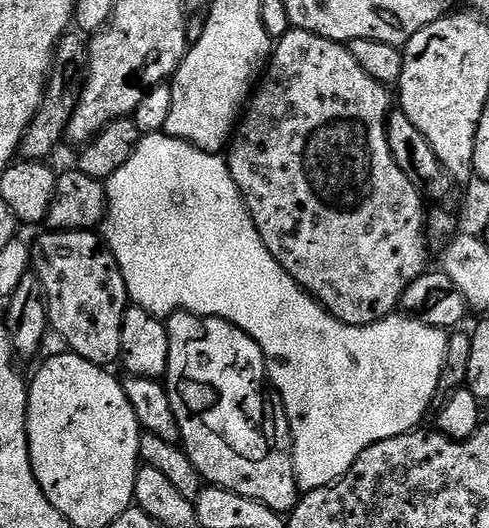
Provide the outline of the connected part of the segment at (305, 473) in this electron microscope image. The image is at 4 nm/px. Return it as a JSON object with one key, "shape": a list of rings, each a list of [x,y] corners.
{"shape":[[[165,133],[142,135],[138,140],[136,153],[132,153],[132,157],[128,157],[128,165],[120,165],[120,169],[116,169],[114,176],[105,180],[104,186],[108,202],[100,231],[104,236],[105,246],[114,256],[116,265],[124,277],[127,300],[133,306],[159,317],[169,317],[178,311],[185,311],[199,317],[223,319],[231,323],[233,327],[239,327],[244,334],[252,337],[252,341],[256,341],[256,345],[260,345],[266,358],[269,386],[273,390],[274,387],[278,390],[278,395],[282,398],[281,410],[285,411],[288,417],[290,436],[294,446],[294,476],[298,478],[298,486],[303,492],[315,491],[321,487],[328,487],[331,483],[337,483],[339,479],[346,476],[348,469],[352,469],[352,465],[360,457],[360,453],[364,453],[364,449],[368,449],[380,441],[388,441],[397,435],[407,435],[421,424],[418,422],[425,417],[426,410],[429,409],[434,395],[439,394],[438,382],[440,381],[440,369],[444,369],[447,332],[424,325],[401,313],[389,315],[386,319],[367,327],[349,327],[348,324],[332,317],[326,308],[318,304],[274,260],[272,253],[268,253],[260,233],[255,229],[254,222],[250,219],[250,214],[246,212],[246,204],[242,202],[242,194],[238,191],[236,181],[232,181],[230,164],[221,154],[209,155],[207,151],[196,149],[191,143],[174,139]]]}

